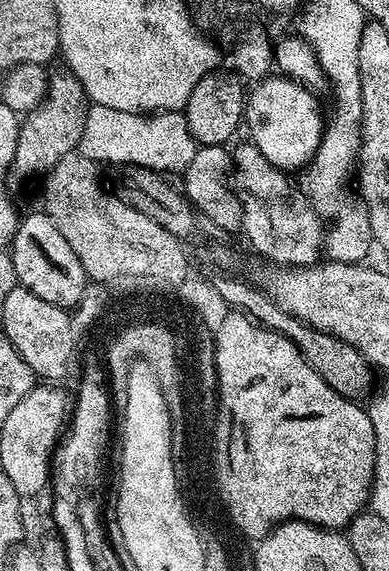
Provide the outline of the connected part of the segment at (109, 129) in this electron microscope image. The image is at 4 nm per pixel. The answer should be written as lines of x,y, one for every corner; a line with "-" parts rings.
94,104
85,110
79,151
87,159
102,166
129,165
138,169
151,169
162,175
180,174
189,166
191,159
195,159
198,148
197,140
187,127
184,112
132,113

